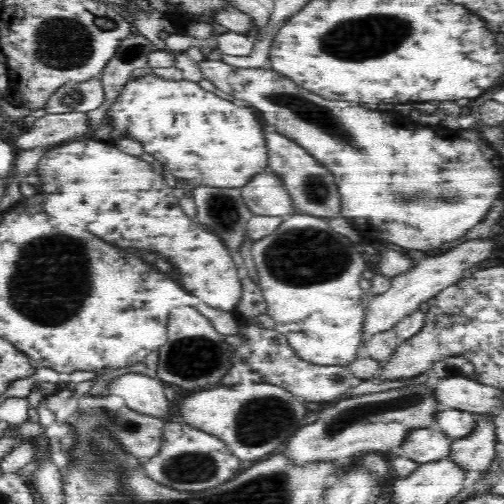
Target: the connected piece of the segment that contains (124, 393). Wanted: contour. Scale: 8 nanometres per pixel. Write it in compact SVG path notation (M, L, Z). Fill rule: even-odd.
M145 373L124 374L110 380L105 394L122 397L129 409L156 417L164 416L170 408L164 390L162 382Z

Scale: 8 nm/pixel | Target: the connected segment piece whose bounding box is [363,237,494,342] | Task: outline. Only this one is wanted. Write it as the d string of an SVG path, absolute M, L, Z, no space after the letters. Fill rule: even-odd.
M476 238L463 242L441 255L419 260L404 274L398 274L392 278L392 286L386 292L370 296L367 303L367 310L364 319L363 332L365 340L374 334L384 332L393 328L402 318L418 311L422 302L428 302L447 286L458 282L467 273L472 271L476 265L489 259L494 250L494 242L488 238Z

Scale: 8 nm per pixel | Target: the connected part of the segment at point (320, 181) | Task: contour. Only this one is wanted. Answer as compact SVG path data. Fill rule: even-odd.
M266 131L266 147L268 150L268 166L270 172L280 176L286 191L290 193L294 208L300 213L322 218L340 218L342 199L330 170L316 160L302 146L294 140L273 131Z

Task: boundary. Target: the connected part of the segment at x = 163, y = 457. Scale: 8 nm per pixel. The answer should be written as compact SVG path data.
M179 422L165 424L160 452L152 458L139 460L139 462L152 480L172 487L174 490L188 492L208 490L226 480L232 480L242 468L242 460L226 446L221 438Z

